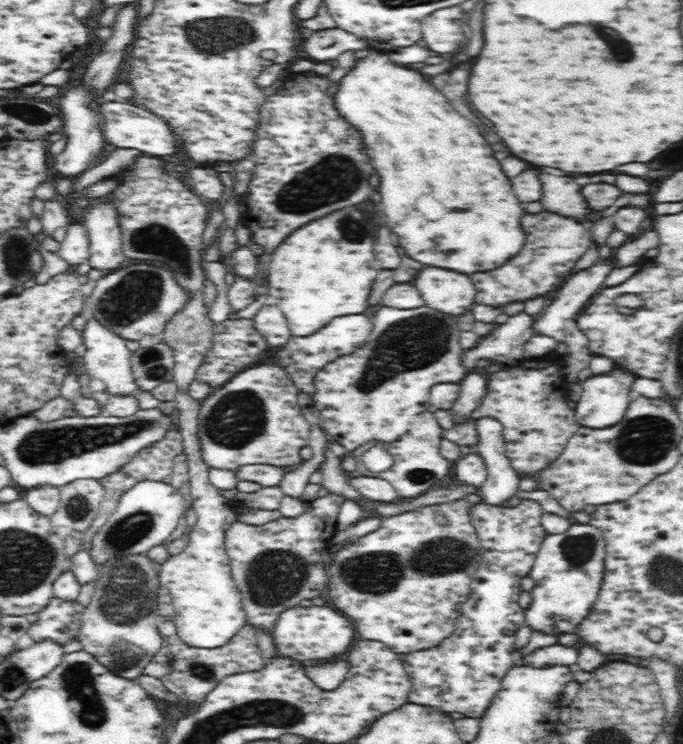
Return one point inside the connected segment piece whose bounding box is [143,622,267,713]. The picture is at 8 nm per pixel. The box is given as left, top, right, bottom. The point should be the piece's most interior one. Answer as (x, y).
(191, 673)

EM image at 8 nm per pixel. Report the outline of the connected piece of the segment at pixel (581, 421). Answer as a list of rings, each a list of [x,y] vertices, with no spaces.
[[[616,367],[610,374],[593,375],[589,379],[582,380],[580,400],[576,402],[576,408],[573,409],[576,424],[580,427],[602,430],[619,423],[624,418],[626,409],[633,398],[629,386],[634,380],[636,380],[636,375]]]

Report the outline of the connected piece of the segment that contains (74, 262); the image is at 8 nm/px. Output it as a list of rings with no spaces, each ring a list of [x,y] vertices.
[[[72,222],[67,227],[66,232],[66,237],[60,243],[59,250],[54,254],[62,258],[62,261],[68,263],[73,269],[80,266],[80,264],[89,263],[90,242],[83,225],[80,222]]]

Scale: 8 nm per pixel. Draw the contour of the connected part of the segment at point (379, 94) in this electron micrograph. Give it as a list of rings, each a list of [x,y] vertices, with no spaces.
[[[372,49],[369,54],[360,59],[360,62],[355,62],[354,68],[348,73],[348,76],[344,75],[342,78],[342,84],[339,84],[338,90],[335,93],[335,103],[338,106],[340,112],[346,112],[344,118],[348,118],[354,126],[362,128],[362,134],[364,134],[364,140],[366,140],[366,148],[368,148],[368,154],[374,162],[374,170],[380,174],[380,194],[382,194],[382,212],[388,220],[388,228],[400,238],[400,246],[406,250],[408,256],[412,256],[414,260],[426,264],[426,266],[436,266],[436,268],[446,268],[446,270],[454,270],[457,274],[466,275],[472,277],[474,274],[491,272],[504,266],[510,258],[520,253],[520,250],[525,246],[524,240],[526,240],[526,234],[522,230],[522,216],[524,216],[524,210],[522,210],[522,202],[516,200],[514,192],[512,192],[512,186],[510,186],[510,180],[504,176],[500,164],[496,158],[492,158],[492,150],[488,146],[488,142],[482,138],[482,134],[478,132],[476,124],[468,118],[464,118],[462,114],[458,114],[450,102],[440,94],[436,92],[432,86],[430,86],[427,76],[420,72],[416,72],[412,67],[406,65],[399,65],[396,62],[390,62],[388,54],[383,51],[376,51]]]

